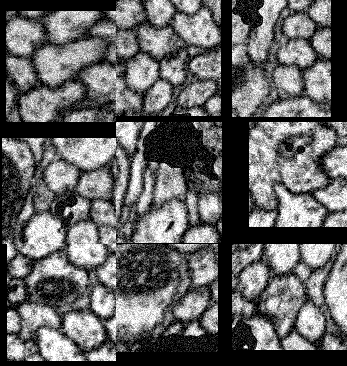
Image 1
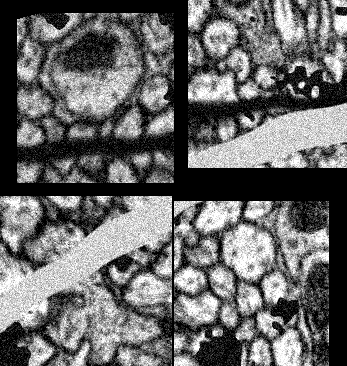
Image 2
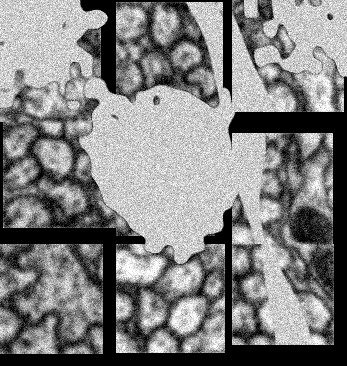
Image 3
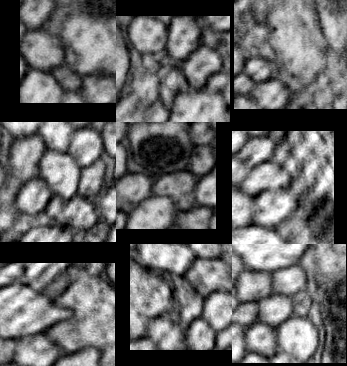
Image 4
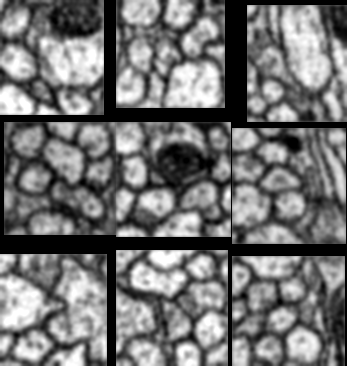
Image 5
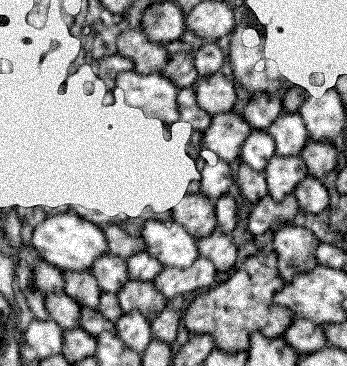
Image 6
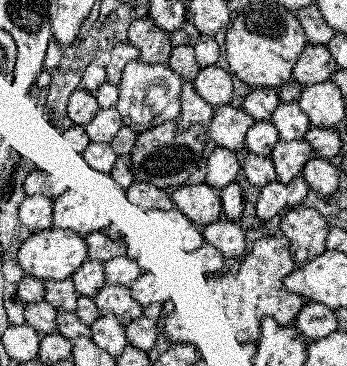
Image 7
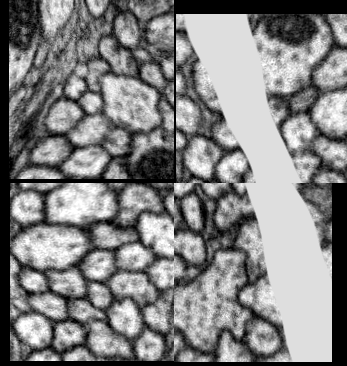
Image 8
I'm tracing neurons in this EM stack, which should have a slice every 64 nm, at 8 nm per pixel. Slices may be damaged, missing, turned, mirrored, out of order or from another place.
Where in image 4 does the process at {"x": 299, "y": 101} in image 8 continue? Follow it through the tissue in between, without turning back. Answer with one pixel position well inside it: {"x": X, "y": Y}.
{"x": 70, "y": 82}

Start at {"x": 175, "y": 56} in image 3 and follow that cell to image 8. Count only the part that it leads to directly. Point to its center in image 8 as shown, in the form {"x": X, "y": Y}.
{"x": 119, "y": 60}

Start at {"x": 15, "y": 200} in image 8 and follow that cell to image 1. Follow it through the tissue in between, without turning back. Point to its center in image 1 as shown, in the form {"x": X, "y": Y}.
{"x": 288, "y": 81}

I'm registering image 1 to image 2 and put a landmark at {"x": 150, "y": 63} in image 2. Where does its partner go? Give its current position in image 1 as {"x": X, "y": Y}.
{"x": 319, "y": 279}

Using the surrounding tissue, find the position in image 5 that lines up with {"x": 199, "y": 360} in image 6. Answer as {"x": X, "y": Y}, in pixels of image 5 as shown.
{"x": 143, "y": 364}

